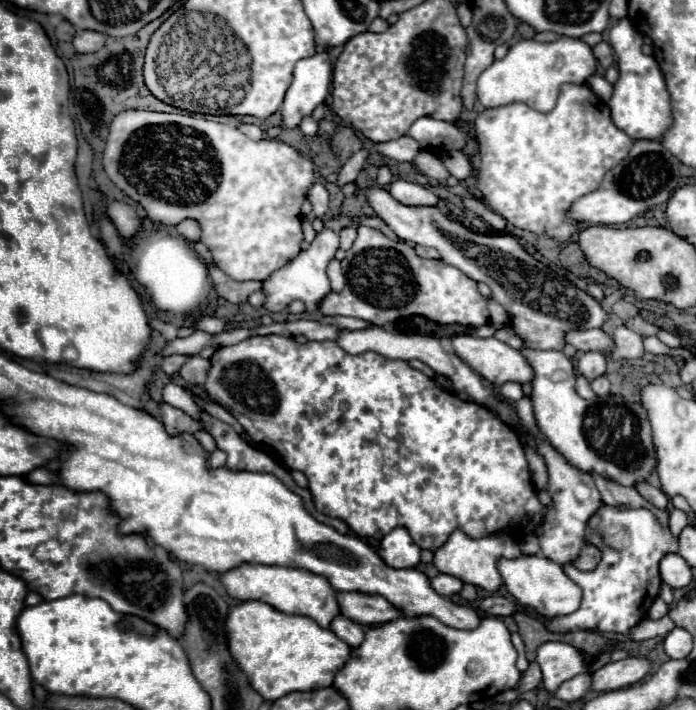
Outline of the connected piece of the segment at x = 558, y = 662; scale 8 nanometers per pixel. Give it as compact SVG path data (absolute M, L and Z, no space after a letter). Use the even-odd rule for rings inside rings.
M564 642L542 644L538 648L536 662L542 668L542 680L546 690L550 692L554 692L562 682L590 672L590 666L586 666L586 658L582 658L582 652Z

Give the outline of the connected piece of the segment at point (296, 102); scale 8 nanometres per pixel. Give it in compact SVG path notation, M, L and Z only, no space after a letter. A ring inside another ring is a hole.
M318 52L312 58L300 60L294 70L294 82L290 84L280 110L282 124L270 128L268 136L276 138L282 130L298 126L300 120L296 120L294 114L312 114L312 110L320 106L328 96L330 78L332 78L332 64L326 52Z

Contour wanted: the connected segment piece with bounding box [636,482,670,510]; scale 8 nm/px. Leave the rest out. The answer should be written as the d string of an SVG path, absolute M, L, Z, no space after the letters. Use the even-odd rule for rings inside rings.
M640 482L640 484L636 486L636 490L642 494L642 498L646 498L646 500L648 500L652 506L656 506L658 510L668 510L670 500L668 500L668 496L666 496L660 488L650 486L648 482Z

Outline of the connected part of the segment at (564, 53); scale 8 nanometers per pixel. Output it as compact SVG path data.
M562 36L556 42L544 44L544 42L536 42L536 40L520 40L518 44L514 44L508 54L502 60L494 60L492 66L488 66L480 78L478 78L478 100L482 102L484 108L498 108L498 106L506 106L512 102L522 102L528 104L530 108L538 110L538 112L550 112L556 104L556 96L560 86L572 82L572 84L584 84L586 78L590 74L596 72L596 58L590 50L588 44L584 44L582 40L576 38L566 38Z

